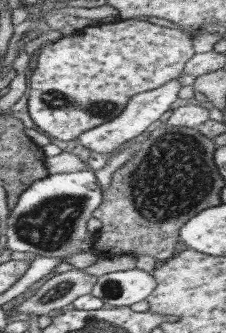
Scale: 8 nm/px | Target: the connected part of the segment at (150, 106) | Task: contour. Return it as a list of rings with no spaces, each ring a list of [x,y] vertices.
[[[183,70],[178,77],[172,78],[172,80],[160,85],[158,88],[136,94],[138,98],[136,98],[136,95],[132,96],[126,102],[125,110],[117,118],[114,118],[112,121],[106,121],[86,132],[82,132],[78,136],[79,143],[88,148],[88,150],[92,150],[92,152],[100,155],[108,155],[116,152],[116,148],[120,148],[124,142],[136,138],[138,134],[142,134],[149,125],[158,124],[158,118],[176,100],[178,90],[180,90],[180,78],[182,76],[184,76]]]

